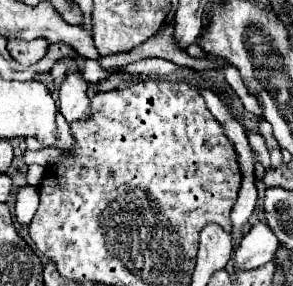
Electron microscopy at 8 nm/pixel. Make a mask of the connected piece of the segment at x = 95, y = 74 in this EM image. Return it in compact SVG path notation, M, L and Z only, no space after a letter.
M86 59L86 66L84 66L84 78L104 78L108 74L112 74L116 70L104 70L98 60Z

